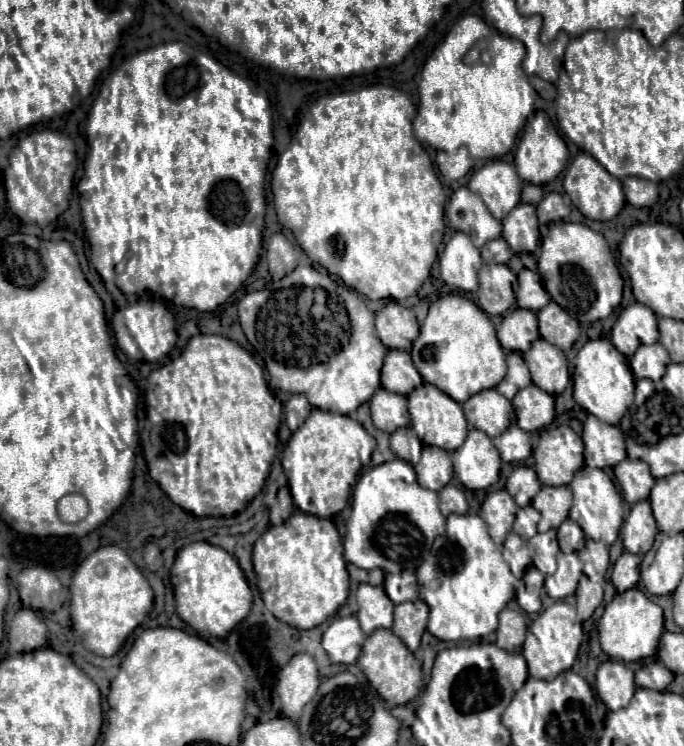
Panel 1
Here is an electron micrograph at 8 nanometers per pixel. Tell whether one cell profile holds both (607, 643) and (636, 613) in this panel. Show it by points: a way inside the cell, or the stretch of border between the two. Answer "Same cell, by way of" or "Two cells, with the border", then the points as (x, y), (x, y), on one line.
Same cell, by way of (620, 624)

